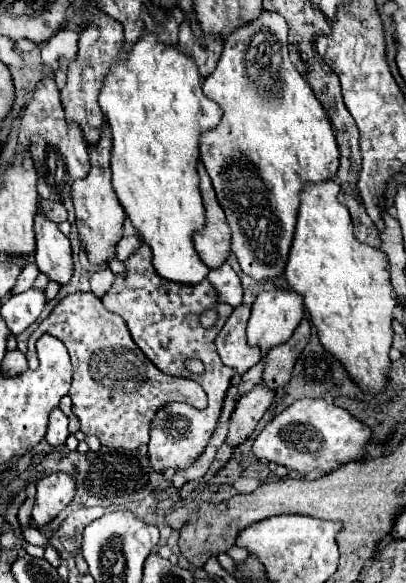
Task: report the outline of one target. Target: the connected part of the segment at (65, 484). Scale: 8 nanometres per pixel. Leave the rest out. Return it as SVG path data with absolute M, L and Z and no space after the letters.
M53 473L37 483L35 505L31 509L31 523L43 527L51 523L75 497L77 481L69 473Z

